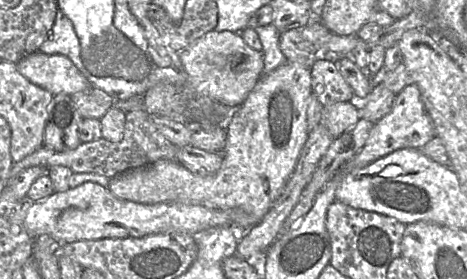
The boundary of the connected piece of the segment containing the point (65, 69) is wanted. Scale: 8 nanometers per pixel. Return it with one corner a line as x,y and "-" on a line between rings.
36,51
16,65
24,77
53,95
73,95
91,85
73,62
64,55
48,55

